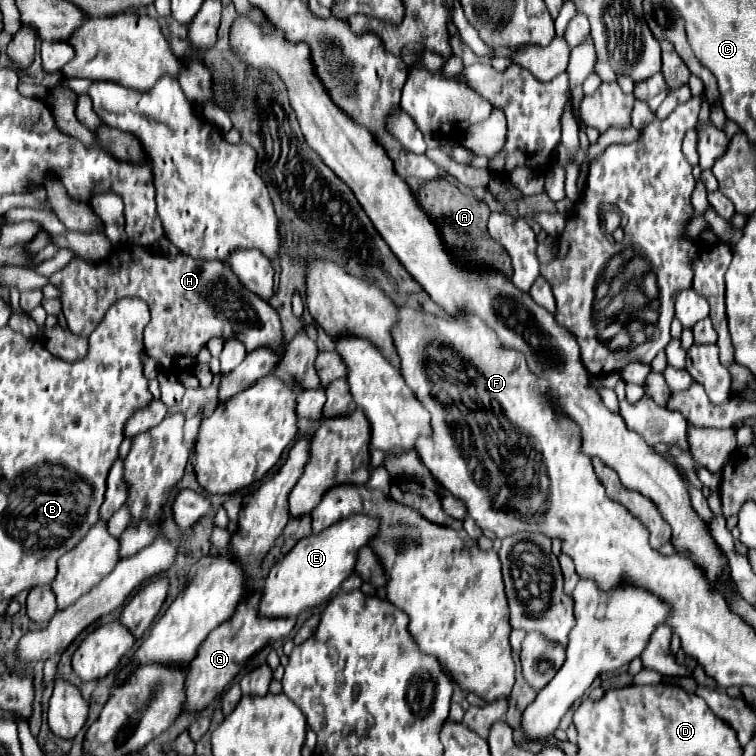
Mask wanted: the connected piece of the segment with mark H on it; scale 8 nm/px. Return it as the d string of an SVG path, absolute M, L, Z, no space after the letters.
M122 246L114 252L110 260L100 264L88 264L80 258L72 258L72 262L66 268L51 276L50 283L62 292L60 300L64 306L64 318L68 322L68 328L78 336L90 336L98 326L98 322L102 322L106 310L118 298L126 298L126 296L142 298L148 304L152 316L144 329L146 354L152 356L166 372L182 372L192 368L196 364L196 356L200 348L214 336L222 336L224 340L238 338L248 352L260 346L270 346L272 350L278 350L280 358L282 354L286 354L286 340L284 340L284 330L278 312L266 300L246 290L238 282L238 276L230 270L230 266L220 260L190 258L188 254L180 254L176 260L170 260L164 254L158 254L156 250L150 248Z

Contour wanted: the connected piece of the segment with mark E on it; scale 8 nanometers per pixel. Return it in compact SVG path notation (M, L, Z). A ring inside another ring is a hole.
M348 516L330 528L322 530L320 536L310 534L302 538L282 560L278 560L268 576L258 604L258 616L264 618L292 618L306 608L324 606L338 590L344 578L354 572L356 552L368 544L378 532L378 520L370 516Z

